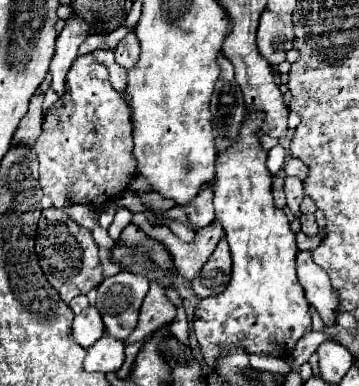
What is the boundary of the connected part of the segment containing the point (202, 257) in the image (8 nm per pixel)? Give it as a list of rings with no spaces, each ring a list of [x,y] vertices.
[[[145,212],[134,213],[132,224],[142,228],[150,238],[158,238],[160,242],[164,242],[164,246],[174,256],[178,272],[186,280],[192,280],[202,270],[204,262],[212,256],[212,252],[216,250],[220,238],[224,236],[224,228],[220,226],[218,220],[214,220],[212,224],[196,230],[196,236],[194,236],[192,242],[182,242],[166,226],[152,226]]]

